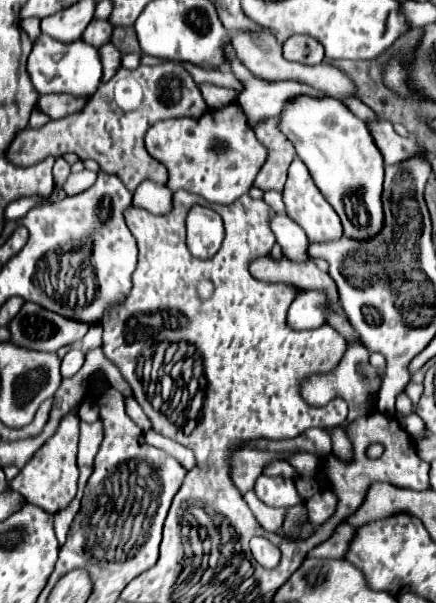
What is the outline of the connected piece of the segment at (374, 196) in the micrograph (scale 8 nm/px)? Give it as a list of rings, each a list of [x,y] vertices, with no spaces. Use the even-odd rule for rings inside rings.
[[[295,97],[291,103],[285,105],[281,111],[281,131],[289,137],[289,141],[295,145],[297,157],[309,167],[311,177],[319,191],[325,195],[325,199],[331,203],[331,207],[341,217],[345,237],[367,241],[381,233],[385,215],[381,205],[381,193],[383,193],[383,155],[377,149],[373,137],[369,135],[365,121],[357,119],[345,105],[341,105],[337,99],[311,99],[311,97]]]

